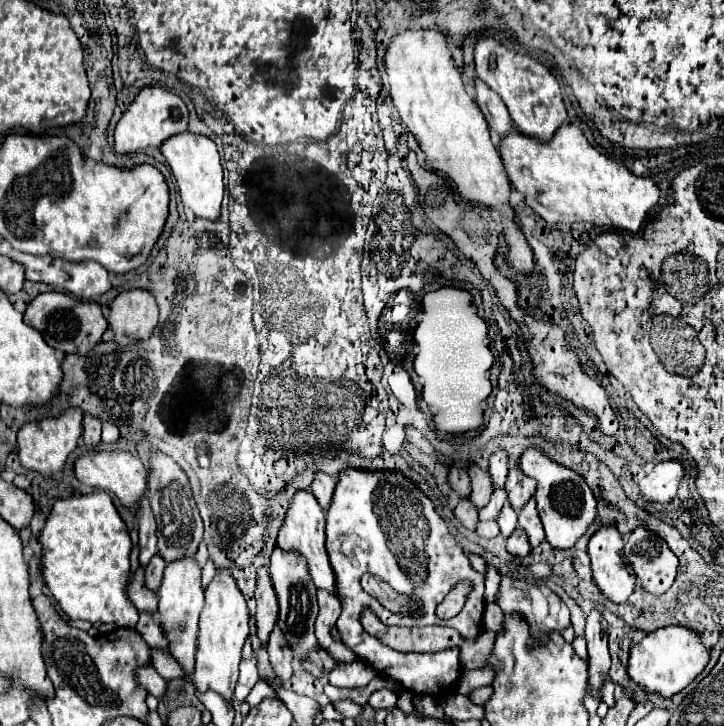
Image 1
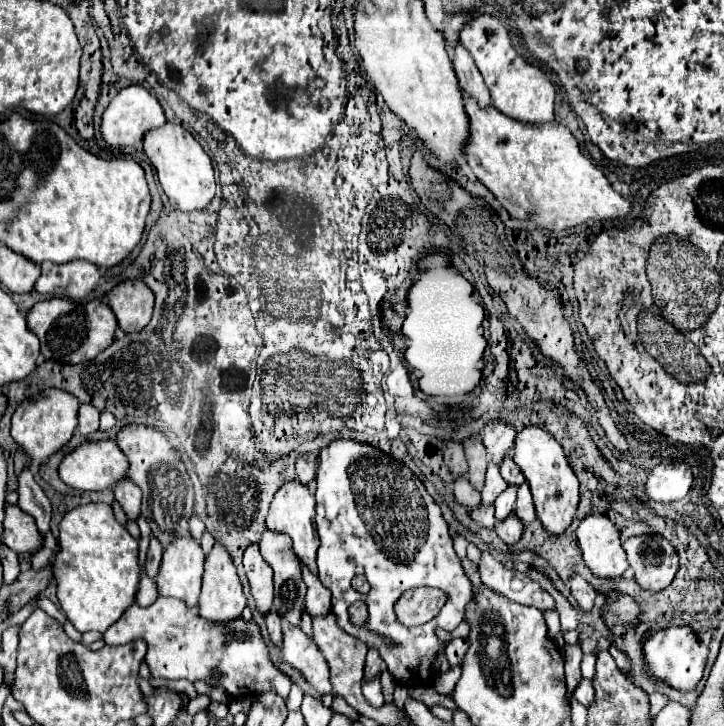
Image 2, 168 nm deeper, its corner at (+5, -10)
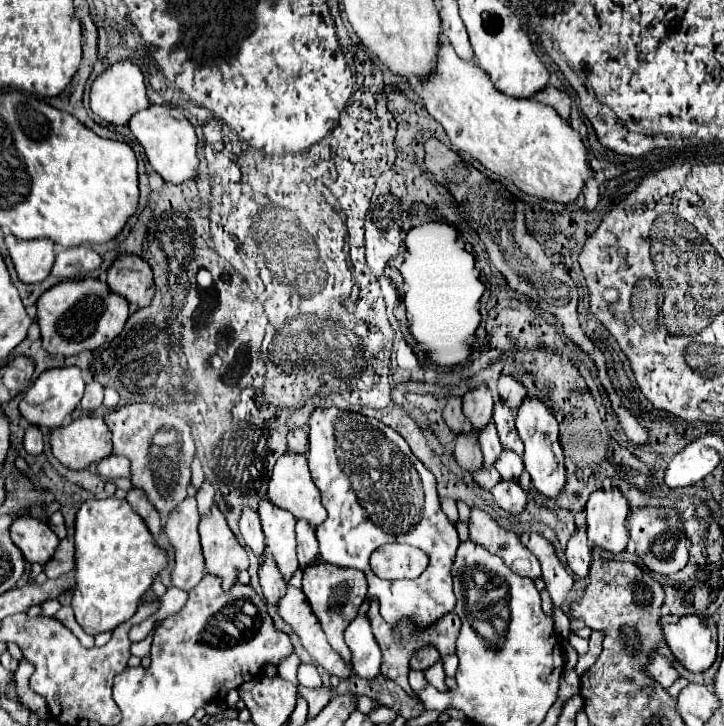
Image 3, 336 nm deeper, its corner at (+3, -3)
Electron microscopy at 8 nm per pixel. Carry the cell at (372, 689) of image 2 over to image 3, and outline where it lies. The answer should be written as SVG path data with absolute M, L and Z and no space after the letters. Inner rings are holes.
M356 615L344 631L346 645L352 651L354 673L362 679L374 679L380 673L380 647L372 635L366 615Z

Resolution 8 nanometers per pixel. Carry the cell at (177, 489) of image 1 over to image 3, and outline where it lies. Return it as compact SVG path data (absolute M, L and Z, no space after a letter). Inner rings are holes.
M132 403L104 415L106 425L112 431L112 453L130 459L130 481L134 487L142 487L146 497L160 513L170 513L178 503L186 499L186 487L190 483L190 463L196 453L190 425L152 403Z

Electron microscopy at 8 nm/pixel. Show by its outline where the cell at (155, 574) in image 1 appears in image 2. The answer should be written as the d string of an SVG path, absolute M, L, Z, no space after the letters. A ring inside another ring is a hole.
M152 538L152 540L150 540L150 548L148 548L148 558L146 558L146 574L148 574L150 578L154 578L154 576L158 574L158 570L160 570L162 552L164 552L162 544L160 544L156 538Z

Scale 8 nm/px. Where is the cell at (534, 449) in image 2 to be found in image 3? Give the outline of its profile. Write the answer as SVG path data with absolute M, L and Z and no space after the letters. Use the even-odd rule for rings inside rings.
M524 397L516 411L516 429L520 433L520 439L524 443L524 467L532 477L532 485L548 495L556 497L566 483L566 471L564 471L564 453L558 443L558 421L552 415L552 411L536 397Z

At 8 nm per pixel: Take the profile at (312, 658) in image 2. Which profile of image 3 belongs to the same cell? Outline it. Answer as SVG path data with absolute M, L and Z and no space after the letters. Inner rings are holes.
M288 585L286 595L278 603L278 613L288 625L292 625L304 649L318 665L322 665L330 675L336 675L340 679L352 675L352 667L326 643L326 635L320 631L320 623L318 619L314 619L314 613L306 603L306 595L300 589Z

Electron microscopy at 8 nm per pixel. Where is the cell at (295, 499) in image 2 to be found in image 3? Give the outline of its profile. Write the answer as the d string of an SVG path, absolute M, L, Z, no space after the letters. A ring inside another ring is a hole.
M288 451L288 455L282 455L276 461L272 475L270 475L270 483L268 483L268 497L274 505L290 511L296 519L306 519L312 529L316 529L326 519L326 509L322 507L318 489L314 487L314 481L310 477L306 455L298 455L298 453Z

